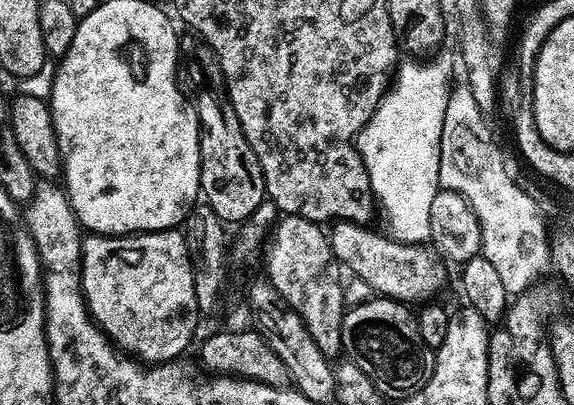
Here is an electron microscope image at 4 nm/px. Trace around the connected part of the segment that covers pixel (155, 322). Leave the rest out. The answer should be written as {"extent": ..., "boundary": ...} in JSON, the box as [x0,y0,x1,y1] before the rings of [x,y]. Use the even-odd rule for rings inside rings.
{"extent":[81,229,201,365],"boundary":[[[179,229],[169,231],[145,231],[137,235],[96,235],[88,234],[83,240],[83,256],[81,257],[81,285],[83,286],[83,300],[87,302],[87,311],[95,323],[107,334],[107,338],[119,348],[120,351],[136,358],[144,365],[158,365],[169,363],[180,358],[179,355],[191,343],[195,330],[199,327],[201,316],[197,305],[195,292],[195,268],[189,240]]]}

